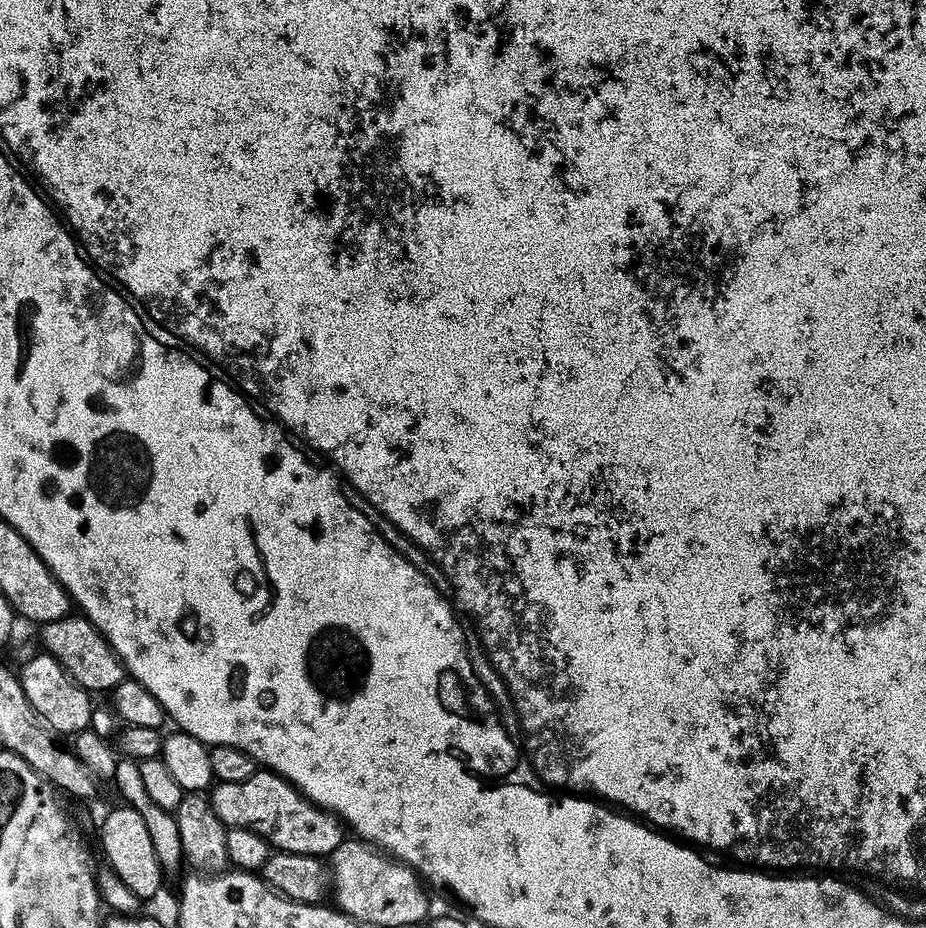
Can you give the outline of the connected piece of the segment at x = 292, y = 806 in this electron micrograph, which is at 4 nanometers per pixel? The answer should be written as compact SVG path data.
M256 770L245 780L217 783L211 789L210 799L214 814L222 818L228 829L250 830L266 838L276 852L330 858L346 839L345 825L333 813L317 808L289 780L283 780L274 772Z

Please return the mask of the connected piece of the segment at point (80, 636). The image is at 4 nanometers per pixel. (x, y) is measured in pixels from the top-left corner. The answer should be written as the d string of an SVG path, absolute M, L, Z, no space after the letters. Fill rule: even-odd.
M70 614L58 622L50 622L39 629L40 640L44 643L43 651L74 678L78 686L82 686L90 694L105 692L111 694L126 679L126 669L123 662L116 657L115 650L101 632L82 614Z

